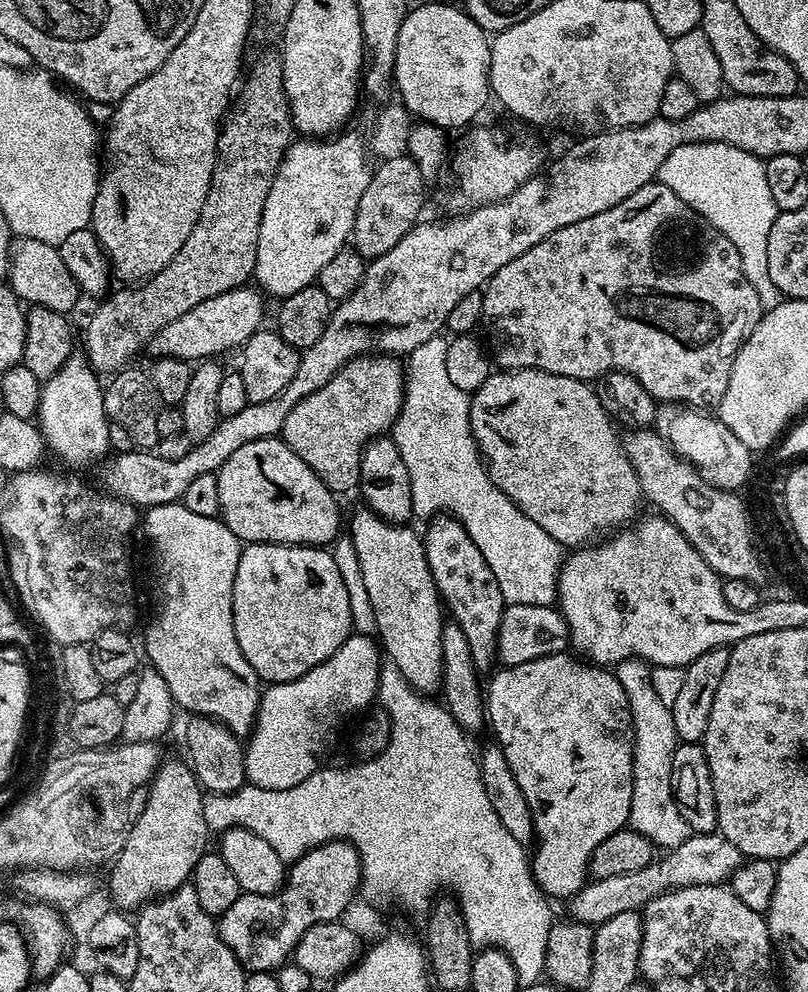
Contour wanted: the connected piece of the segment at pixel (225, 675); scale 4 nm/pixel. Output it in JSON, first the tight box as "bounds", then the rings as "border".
{"bounds":[142,502,262,738],"border":[[[177,502],[175,504],[163,504],[162,506],[154,506],[153,508],[147,509],[147,511],[145,511],[142,516],[142,532],[145,532],[145,534],[148,535],[148,540],[150,543],[152,543],[153,550],[156,551],[156,580],[158,583],[160,583],[160,617],[158,617],[157,620],[152,620],[149,622],[148,629],[146,629],[144,632],[144,644],[142,640],[143,651],[145,648],[145,650],[148,651],[149,658],[152,659],[149,660],[151,667],[155,668],[157,672],[160,672],[162,674],[162,678],[166,678],[166,686],[170,686],[170,694],[172,695],[173,701],[175,701],[179,707],[181,704],[181,706],[184,707],[186,711],[188,711],[188,714],[210,716],[212,719],[217,720],[219,724],[226,725],[226,727],[231,730],[235,736],[241,738],[247,737],[249,733],[251,733],[253,724],[256,723],[256,711],[260,709],[262,681],[260,677],[257,676],[254,669],[252,669],[250,666],[250,662],[246,662],[246,658],[238,646],[238,638],[234,634],[234,618],[232,617],[232,591],[234,590],[234,578],[236,577],[236,571],[238,570],[238,558],[240,557],[240,550],[242,547],[241,541],[237,540],[236,535],[233,534],[233,532],[230,531],[228,527],[226,527],[223,520],[219,518],[201,518],[199,514],[193,514],[192,511],[186,510],[186,506],[183,504],[183,502]]]}

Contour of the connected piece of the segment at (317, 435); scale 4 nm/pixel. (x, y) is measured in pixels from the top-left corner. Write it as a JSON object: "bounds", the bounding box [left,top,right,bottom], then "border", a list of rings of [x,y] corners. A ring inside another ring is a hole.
{"bounds":[282,354,406,494],"border":[[[365,354],[347,360],[314,394],[302,398],[286,414],[282,439],[324,480],[334,494],[348,492],[360,482],[364,448],[395,424],[404,405],[406,368],[392,354]]]}

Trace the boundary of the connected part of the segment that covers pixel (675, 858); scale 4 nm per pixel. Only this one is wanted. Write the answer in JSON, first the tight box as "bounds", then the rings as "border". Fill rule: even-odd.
{"bounds":[567,834,741,926],"border":[[[694,834],[682,842],[682,846],[665,851],[658,862],[650,863],[642,870],[634,870],[634,874],[618,874],[618,878],[602,878],[585,883],[567,901],[567,915],[579,924],[595,926],[614,918],[614,914],[643,909],[656,896],[670,892],[673,888],[724,884],[741,864],[740,851],[726,837],[719,834]]]}

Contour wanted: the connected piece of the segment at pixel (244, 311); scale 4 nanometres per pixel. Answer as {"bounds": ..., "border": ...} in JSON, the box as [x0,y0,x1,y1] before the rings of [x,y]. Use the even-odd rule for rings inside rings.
{"bounds":[147,286,265,362],"border":[[[252,286],[231,288],[229,292],[206,298],[206,302],[198,302],[194,310],[186,310],[182,318],[174,318],[170,326],[158,330],[158,334],[148,344],[147,355],[150,354],[152,358],[169,356],[199,362],[219,357],[219,352],[228,352],[231,348],[239,349],[253,334],[261,331],[263,324],[260,323],[264,320],[263,299],[265,297]]]}

